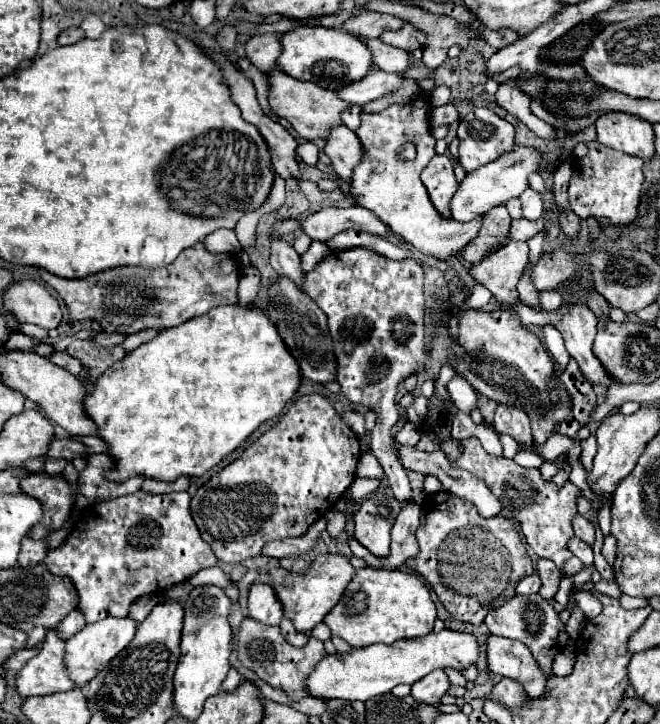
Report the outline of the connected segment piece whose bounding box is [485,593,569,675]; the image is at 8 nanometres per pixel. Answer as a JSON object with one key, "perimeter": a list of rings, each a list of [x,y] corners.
{"perimeter":[[[539,593],[533,595],[533,601],[531,597],[525,597],[525,595],[515,595],[513,599],[509,599],[505,605],[501,605],[499,609],[493,609],[487,613],[485,617],[485,625],[489,627],[489,631],[493,635],[501,635],[501,637],[509,637],[509,639],[517,639],[521,643],[525,643],[531,653],[535,655],[535,659],[539,661],[541,669],[551,675],[551,663],[553,663],[553,657],[565,649],[567,645],[567,633],[565,633],[565,625],[561,621],[557,621],[557,611],[553,609],[551,603],[547,603]]]}

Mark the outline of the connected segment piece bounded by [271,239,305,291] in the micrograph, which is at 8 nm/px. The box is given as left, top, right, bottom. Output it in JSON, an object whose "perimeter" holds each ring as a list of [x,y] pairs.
{"perimeter":[[[273,239],[271,243],[271,267],[277,271],[279,277],[287,277],[299,285],[303,291],[303,277],[305,271],[301,269],[301,257],[285,239]]]}

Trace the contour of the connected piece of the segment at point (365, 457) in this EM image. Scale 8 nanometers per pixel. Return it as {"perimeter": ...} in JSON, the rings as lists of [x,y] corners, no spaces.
{"perimeter":[[[363,453],[361,461],[357,465],[357,477],[371,477],[371,479],[383,479],[383,469],[379,469],[379,461],[373,453]]]}

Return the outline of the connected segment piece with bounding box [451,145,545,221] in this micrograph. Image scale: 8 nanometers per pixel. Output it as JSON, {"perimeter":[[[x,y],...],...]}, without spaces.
{"perimeter":[[[519,145],[509,153],[503,153],[495,161],[467,173],[467,177],[459,183],[457,193],[451,199],[451,217],[457,221],[471,221],[477,215],[487,213],[497,205],[505,205],[511,197],[521,197],[521,193],[529,187],[529,175],[543,171],[545,155],[537,147]]]}

